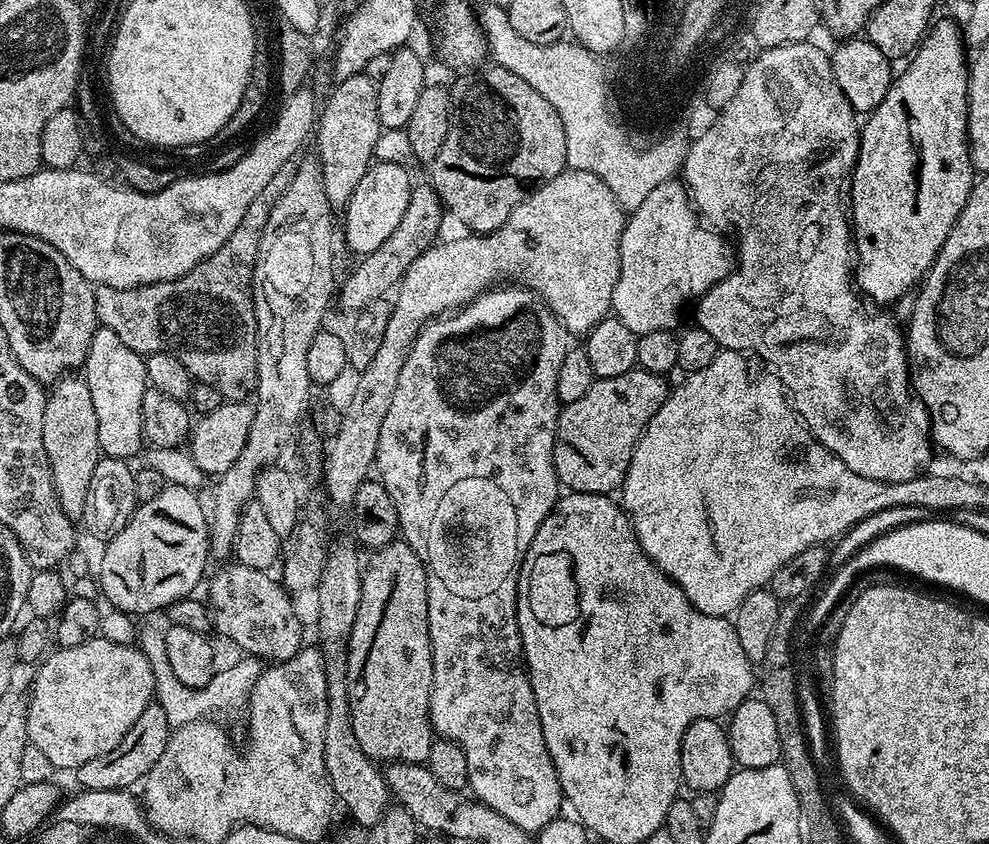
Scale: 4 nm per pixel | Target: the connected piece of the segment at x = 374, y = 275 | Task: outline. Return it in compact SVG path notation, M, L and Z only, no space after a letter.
M431 186L413 187L410 194L410 206L406 206L406 214L402 214L402 222L394 229L394 234L378 246L378 250L371 252L369 256L359 261L360 265L338 284L338 304L345 308L348 314L367 308L375 300L384 300L385 297L395 289L404 271L412 265L414 258L418 258L427 248L433 247L437 239L436 231L440 228L440 212L442 216L442 205L436 191Z

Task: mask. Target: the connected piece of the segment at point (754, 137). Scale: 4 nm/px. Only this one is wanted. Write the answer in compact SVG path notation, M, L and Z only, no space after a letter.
M805 42L802 44L783 44L777 48L763 49L763 51L759 53L761 56L758 57L752 65L749 66L748 64L747 67L744 68L744 77L742 78L742 84L738 87L737 94L735 94L734 98L731 98L728 105L719 109L719 111L715 113L716 118L714 117L711 121L710 130L707 131L702 138L698 138L697 141L693 142L693 146L690 149L690 154L687 154L684 159L682 183L687 191L689 200L692 201L693 208L696 209L697 213L699 213L699 215L703 217L703 219L707 221L713 229L724 230L720 228L724 228L727 224L729 224L729 226L736 231L734 248L738 253L738 263L735 265L734 271L732 271L732 273L729 274L725 280L719 280L719 282L717 282L717 284L715 284L709 292L705 292L703 296L699 297L697 304L700 305L696 308L695 323L702 330L706 330L706 334L710 334L710 338L714 338L717 345L719 345L721 349L731 350L733 352L750 352L759 356L765 364L769 365L779 380L783 382L785 389L787 389L790 393L791 407L794 409L795 415L799 417L799 419L800 416L804 419L801 420L803 427L807 428L808 431L811 432L812 437L814 437L814 439L816 439L816 441L818 441L822 446L826 446L826 450L830 450L838 458L842 458L842 462L846 462L846 466L850 466L850 470L854 474L862 474L862 478L874 478L875 480L885 480L886 482L902 482L903 480L909 480L910 478L921 475L921 473L927 469L924 467L931 462L934 448L930 443L929 433L925 431L925 429L923 432L923 430L920 429L914 421L912 421L912 416L908 413L908 407L911 406L913 397L910 395L910 369L908 367L908 349L906 347L905 333L902 331L901 325L899 328L898 325L892 324L891 318L884 313L887 311L872 310L876 312L867 312L867 310L864 309L865 301L862 299L861 293L858 291L854 283L854 252L850 247L850 177L852 174L852 168L856 165L856 159L858 158L858 150L860 149L860 129L862 124L858 119L858 113L856 113L850 106L850 102L846 96L842 94L842 90L834 78L834 74L832 73L832 61L829 53L827 51L823 52L818 45L812 43L813 42Z

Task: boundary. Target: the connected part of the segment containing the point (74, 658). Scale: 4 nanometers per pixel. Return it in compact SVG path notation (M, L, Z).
M97 634L90 642L82 642L82 646L57 647L49 651L37 667L36 680L32 683L32 695L28 698L28 742L46 753L53 769L78 769L90 762L90 758L110 754L110 750L122 742L130 726L138 722L142 710L153 703L154 690L150 665L140 649L132 644L116 645Z

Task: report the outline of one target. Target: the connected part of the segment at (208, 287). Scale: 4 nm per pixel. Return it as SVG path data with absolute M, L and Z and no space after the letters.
M256 216L244 218L240 228L213 256L206 258L182 278L170 282L138 284L135 288L95 289L96 318L103 327L114 330L137 356L175 352L178 362L190 370L193 381L214 386L228 402L244 402L256 390L256 311L252 301L252 275L260 245L258 226L250 226Z

